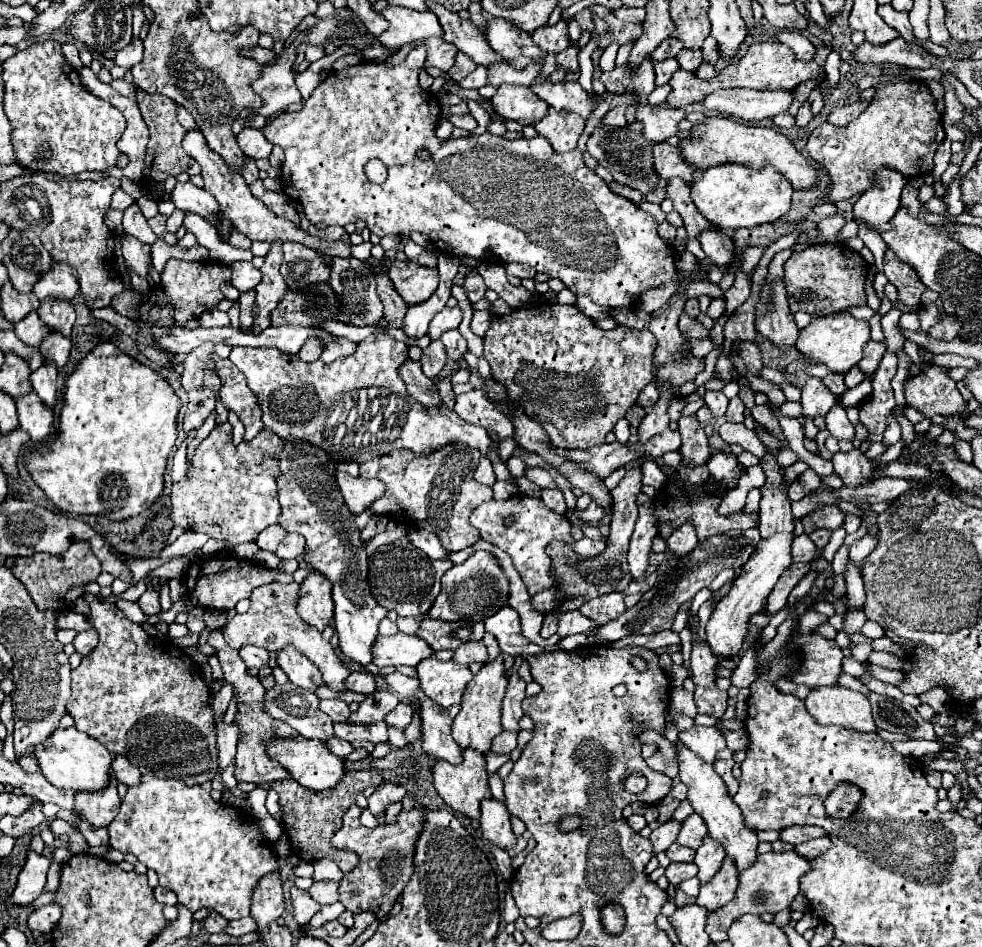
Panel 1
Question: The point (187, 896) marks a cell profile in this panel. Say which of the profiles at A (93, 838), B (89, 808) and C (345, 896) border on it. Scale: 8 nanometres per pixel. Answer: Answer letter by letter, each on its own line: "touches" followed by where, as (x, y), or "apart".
A: touches (107, 836)
B: touches (116, 814)
C: apart

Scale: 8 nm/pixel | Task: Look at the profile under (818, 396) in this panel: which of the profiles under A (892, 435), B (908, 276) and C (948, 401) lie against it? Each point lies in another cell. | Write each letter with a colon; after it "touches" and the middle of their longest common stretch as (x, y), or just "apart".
A: apart
B: apart
C: apart

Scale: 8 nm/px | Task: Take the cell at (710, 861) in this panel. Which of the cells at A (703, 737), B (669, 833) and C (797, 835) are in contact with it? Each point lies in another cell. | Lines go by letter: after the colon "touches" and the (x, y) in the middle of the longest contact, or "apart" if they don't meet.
A: apart
B: apart
C: apart

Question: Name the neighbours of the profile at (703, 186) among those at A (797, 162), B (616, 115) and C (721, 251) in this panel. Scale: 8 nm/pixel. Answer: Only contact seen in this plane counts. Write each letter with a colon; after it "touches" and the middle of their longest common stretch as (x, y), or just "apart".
A: touches (754, 167)
B: apart
C: touches (721, 228)

